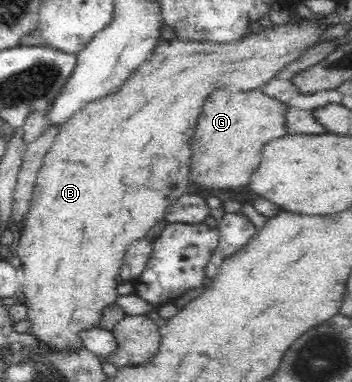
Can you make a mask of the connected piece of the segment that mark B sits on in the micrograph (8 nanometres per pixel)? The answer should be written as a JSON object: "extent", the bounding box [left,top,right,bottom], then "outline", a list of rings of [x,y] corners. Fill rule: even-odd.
{"extent":[16,19,330,354],"outline":[[[302,19],[302,23],[290,23],[273,25],[265,28],[258,33],[250,32],[246,39],[238,41],[238,43],[186,43],[186,41],[162,40],[157,44],[154,52],[151,53],[149,59],[140,63],[139,67],[131,73],[130,78],[120,87],[118,91],[111,92],[110,95],[104,95],[94,99],[85,107],[71,116],[71,119],[63,123],[59,127],[58,137],[52,145],[52,149],[46,153],[44,157],[44,165],[38,171],[38,181],[34,187],[34,195],[30,199],[30,211],[26,215],[24,227],[20,225],[20,241],[16,247],[16,255],[22,261],[20,272],[20,284],[18,295],[24,295],[24,305],[28,309],[28,316],[24,320],[30,323],[30,335],[42,342],[42,345],[50,347],[50,350],[56,350],[58,353],[73,354],[84,348],[81,340],[82,333],[86,330],[92,330],[98,327],[98,323],[102,323],[102,314],[105,307],[113,304],[118,299],[118,275],[125,258],[126,250],[132,241],[145,238],[148,231],[160,221],[165,219],[164,213],[168,209],[168,205],[172,201],[176,201],[180,195],[186,193],[188,187],[188,165],[190,165],[190,151],[184,151],[190,147],[190,139],[194,135],[196,129],[196,119],[200,115],[202,105],[206,98],[218,88],[240,89],[242,91],[252,91],[252,89],[260,89],[264,84],[273,78],[277,78],[278,73],[284,70],[289,63],[298,60],[309,48],[320,42],[321,34],[330,25],[320,24],[317,20]]]}

